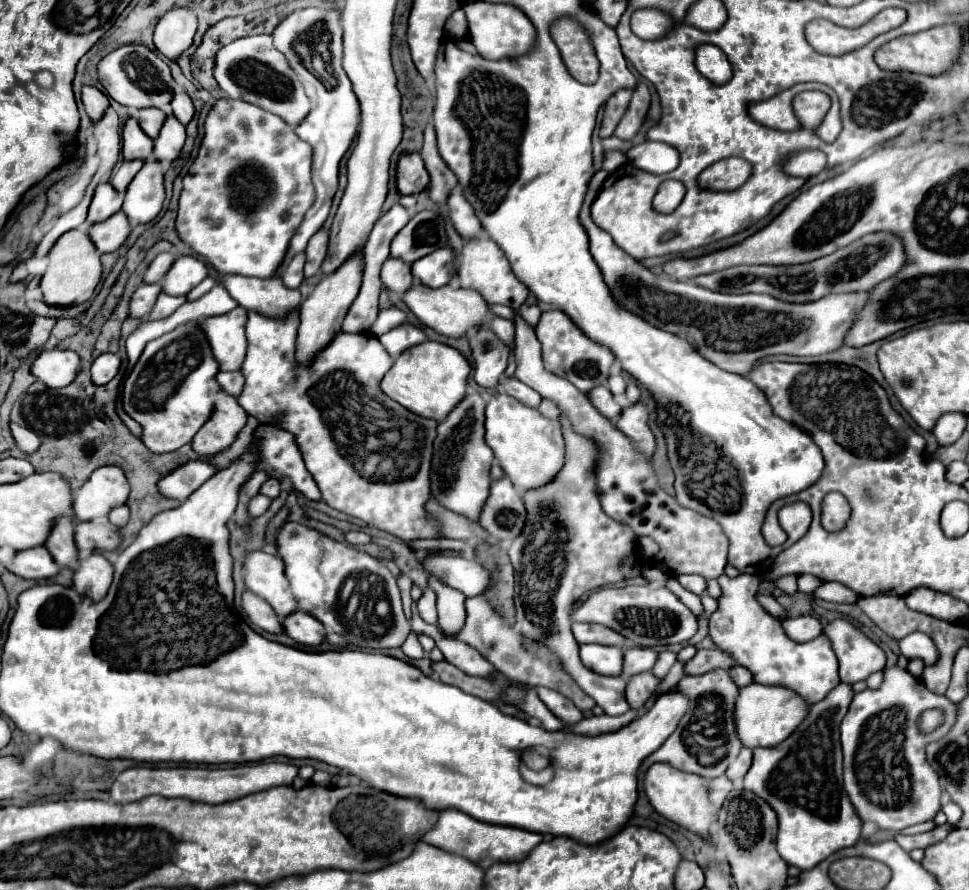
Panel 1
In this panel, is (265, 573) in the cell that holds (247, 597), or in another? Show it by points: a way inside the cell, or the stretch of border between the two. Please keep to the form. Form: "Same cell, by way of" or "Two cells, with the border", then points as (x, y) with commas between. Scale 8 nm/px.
Two cells, with the border (254, 594), (257, 594), (270, 604), (278, 618), (282, 621)

